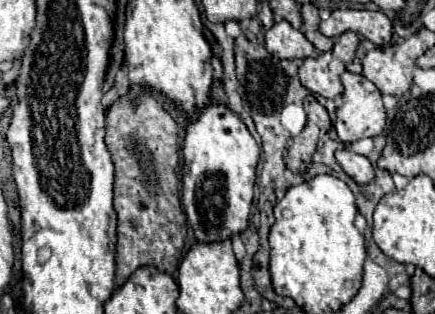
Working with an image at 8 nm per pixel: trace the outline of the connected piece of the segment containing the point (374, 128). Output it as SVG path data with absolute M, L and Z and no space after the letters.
M352 72L342 74L342 84L344 84L344 92L342 92L344 104L338 108L336 124L334 124L338 138L342 142L350 144L350 142L356 142L366 136L374 138L374 136L382 134L384 124L386 124L386 110L382 106L382 94L378 92L378 88L370 80L366 80L364 76L352 74Z

